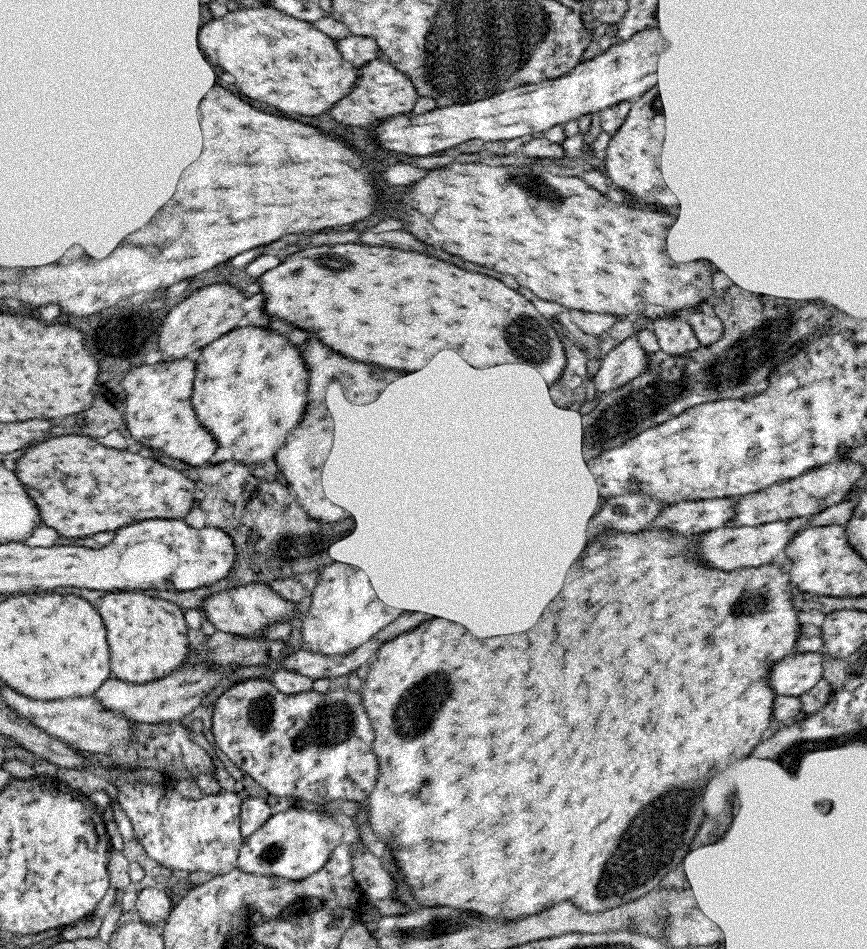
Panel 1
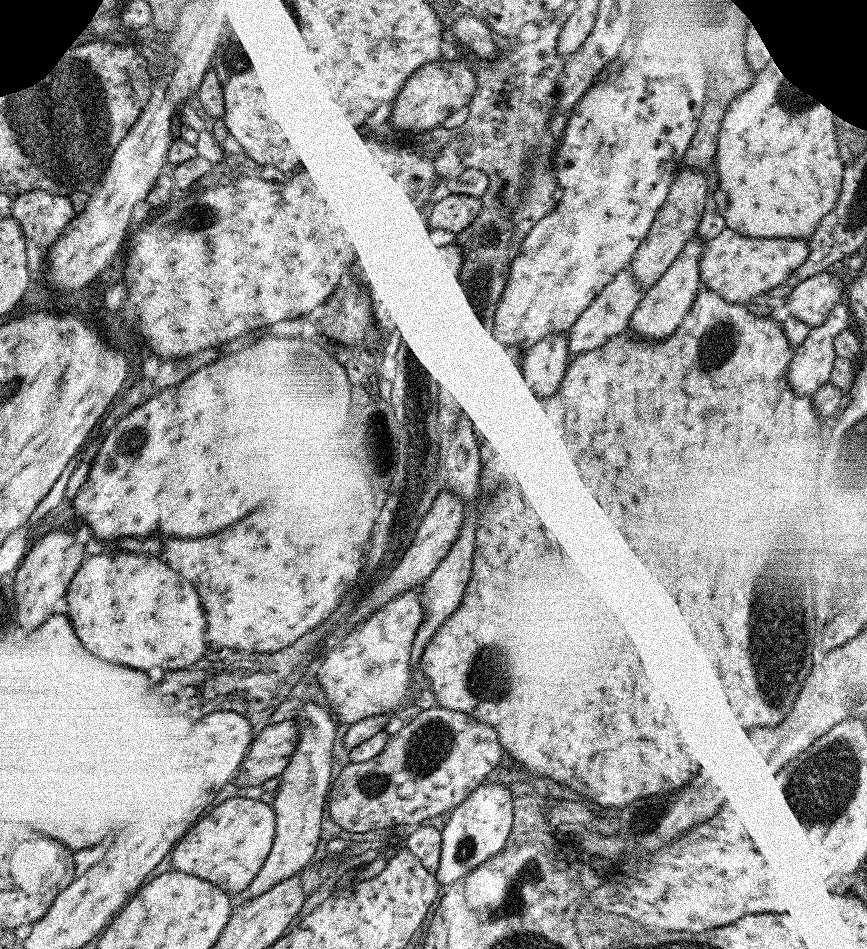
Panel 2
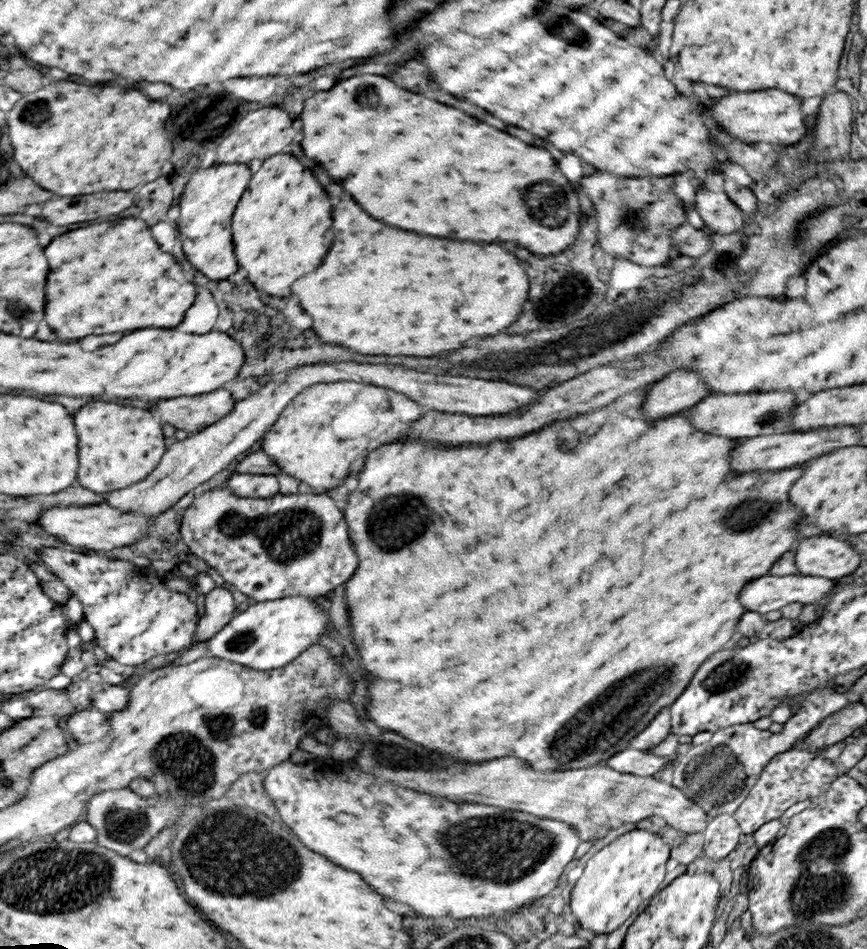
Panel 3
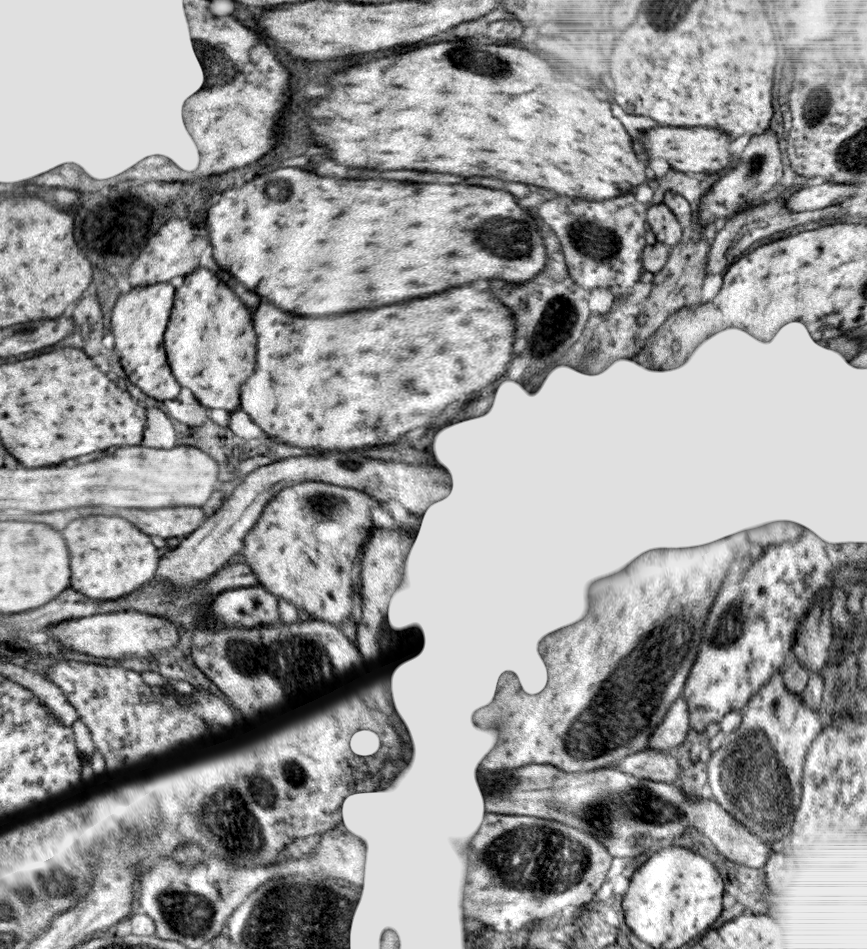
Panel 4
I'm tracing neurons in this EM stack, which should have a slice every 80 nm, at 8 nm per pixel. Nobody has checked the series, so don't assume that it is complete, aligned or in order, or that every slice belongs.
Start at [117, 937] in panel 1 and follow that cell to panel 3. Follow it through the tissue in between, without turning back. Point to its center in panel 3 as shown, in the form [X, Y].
[88, 727]

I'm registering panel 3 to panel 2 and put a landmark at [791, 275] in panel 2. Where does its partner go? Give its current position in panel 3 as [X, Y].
[832, 528]

